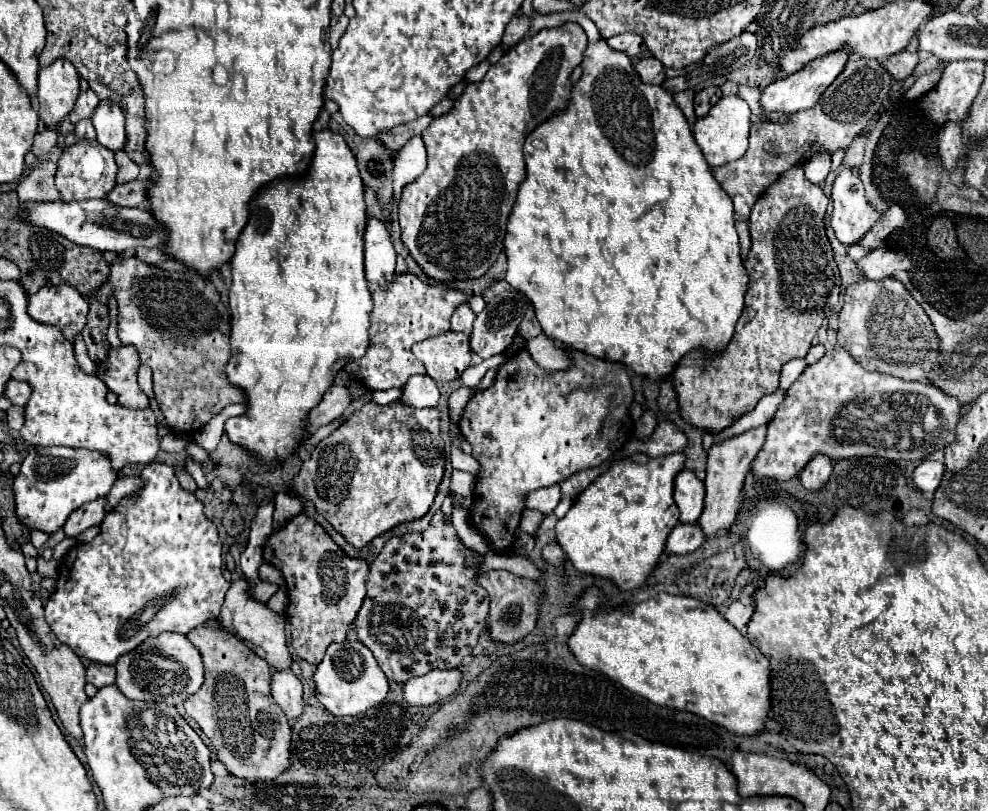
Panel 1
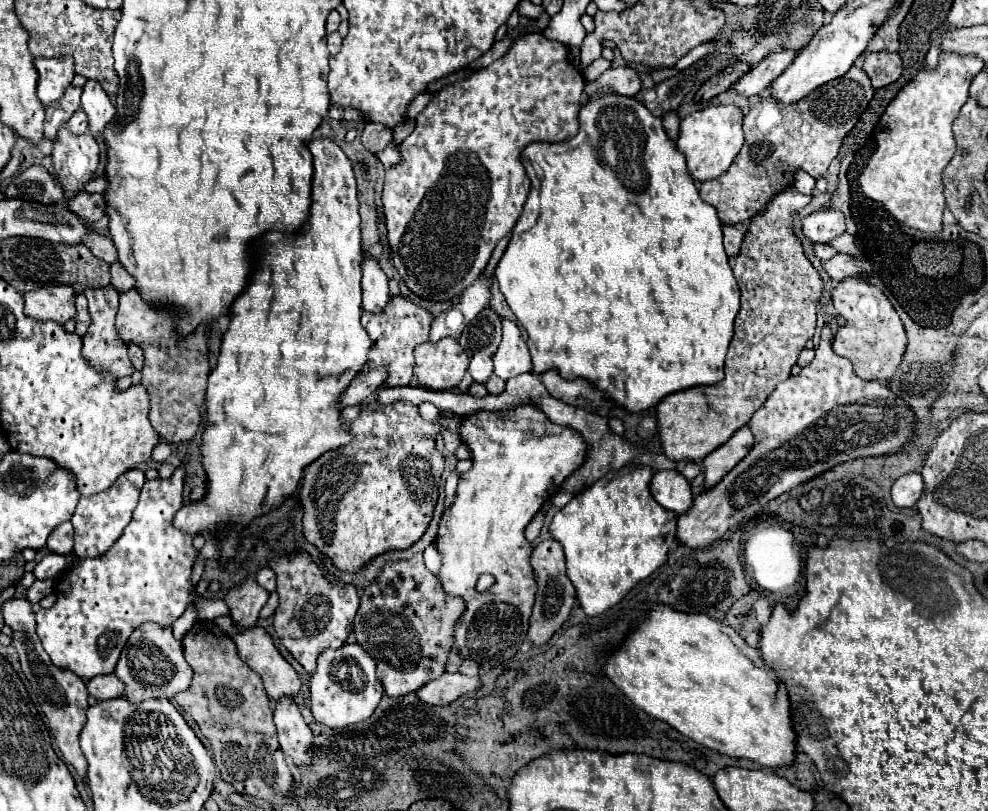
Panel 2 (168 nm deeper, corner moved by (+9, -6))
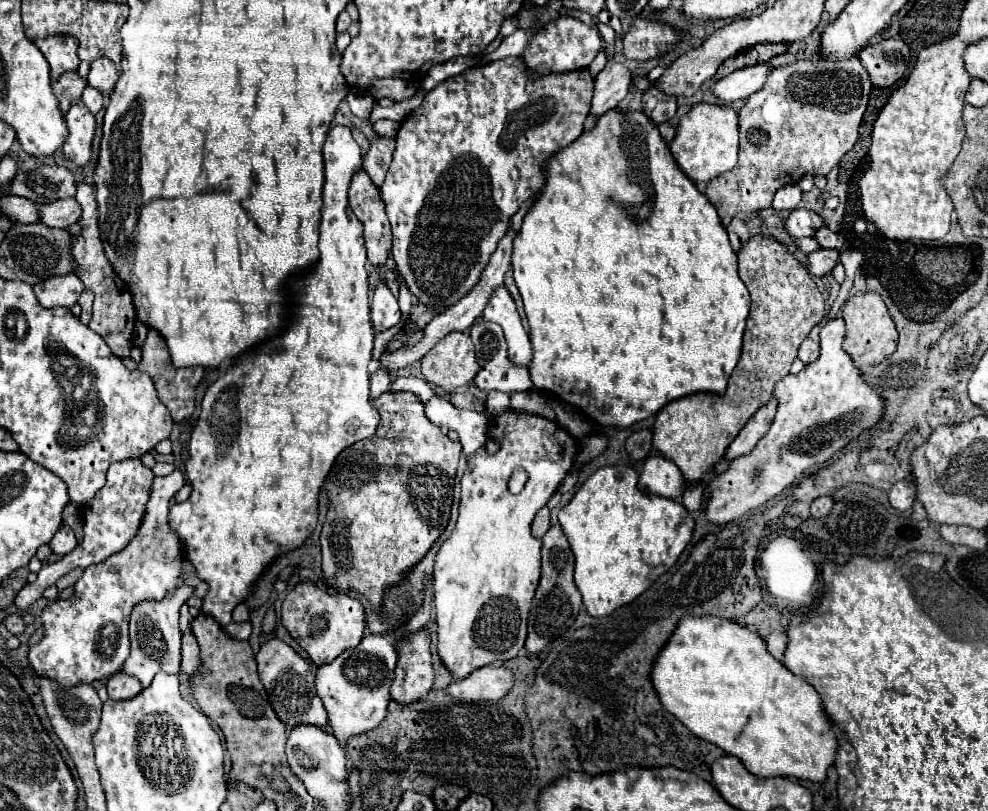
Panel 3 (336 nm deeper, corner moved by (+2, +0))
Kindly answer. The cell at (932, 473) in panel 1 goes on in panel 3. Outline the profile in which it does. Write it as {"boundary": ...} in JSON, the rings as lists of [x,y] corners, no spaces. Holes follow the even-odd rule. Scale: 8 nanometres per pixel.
{"boundary":[[[899,480],[889,490],[889,502],[897,510],[909,510],[917,496],[917,484],[913,480]]]}

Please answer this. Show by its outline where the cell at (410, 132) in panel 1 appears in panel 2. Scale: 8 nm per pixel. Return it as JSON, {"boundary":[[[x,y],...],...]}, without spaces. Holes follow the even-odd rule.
{"boundary":[[[368,122],[360,134],[360,140],[366,150],[370,150],[372,154],[378,154],[392,142],[392,132],[390,132],[390,128],[386,128],[378,122]]]}

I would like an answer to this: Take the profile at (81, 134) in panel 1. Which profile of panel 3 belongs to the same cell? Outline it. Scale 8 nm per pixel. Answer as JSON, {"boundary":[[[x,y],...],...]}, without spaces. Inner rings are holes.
{"boundary":[[[91,86],[85,88],[81,100],[83,100],[83,104],[89,108],[91,114],[97,114],[97,112],[103,108],[103,104],[105,104],[105,98],[103,98],[95,88],[91,88]]]}

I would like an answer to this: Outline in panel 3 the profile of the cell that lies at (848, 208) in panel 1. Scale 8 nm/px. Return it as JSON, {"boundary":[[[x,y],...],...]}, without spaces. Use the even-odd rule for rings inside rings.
{"boundary":[[[797,208],[789,214],[789,218],[785,220],[785,228],[789,230],[791,236],[795,238],[803,238],[803,236],[813,236],[817,228],[821,228],[825,224],[825,218],[817,212],[805,210],[805,208]]]}

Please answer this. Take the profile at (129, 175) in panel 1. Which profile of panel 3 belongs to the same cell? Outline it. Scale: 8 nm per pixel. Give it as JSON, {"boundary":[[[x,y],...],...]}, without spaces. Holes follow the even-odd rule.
{"boundary":[[[77,182],[77,194],[75,194],[77,202],[83,208],[83,216],[79,220],[79,224],[83,226],[83,232],[79,236],[75,236],[73,240],[73,258],[79,264],[79,272],[77,276],[81,278],[81,282],[85,284],[87,290],[91,290],[95,294],[93,300],[93,318],[89,322],[89,328],[93,332],[97,332],[107,346],[111,348],[111,352],[119,358],[129,358],[129,350],[131,350],[131,336],[133,336],[133,328],[135,328],[135,308],[133,308],[133,298],[127,290],[127,284],[115,274],[113,266],[109,264],[107,256],[103,254],[103,242],[99,238],[99,224],[97,224],[97,202],[95,202],[95,188],[85,184],[85,182]]]}

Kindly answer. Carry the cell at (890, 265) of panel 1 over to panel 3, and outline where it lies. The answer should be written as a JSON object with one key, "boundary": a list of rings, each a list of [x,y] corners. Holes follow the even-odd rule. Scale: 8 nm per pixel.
{"boundary":[[[817,250],[809,254],[809,272],[815,276],[827,276],[839,264],[841,254],[837,250]]]}

